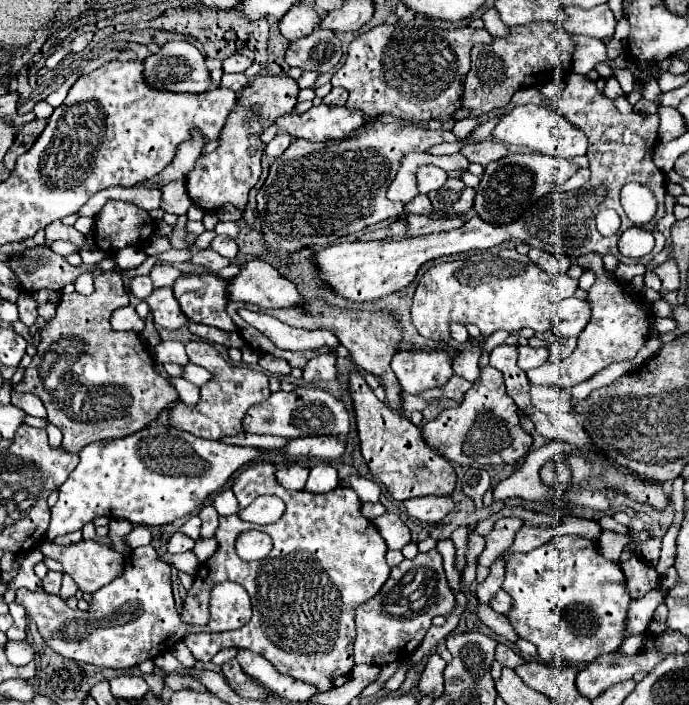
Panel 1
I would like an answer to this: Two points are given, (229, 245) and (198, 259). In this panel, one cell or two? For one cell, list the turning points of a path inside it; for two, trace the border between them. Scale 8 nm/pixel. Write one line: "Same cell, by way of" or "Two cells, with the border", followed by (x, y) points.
Two cells, with the border (210, 248), (216, 251), (216, 253), (222, 255), (222, 257), (227, 257), (231, 260)

